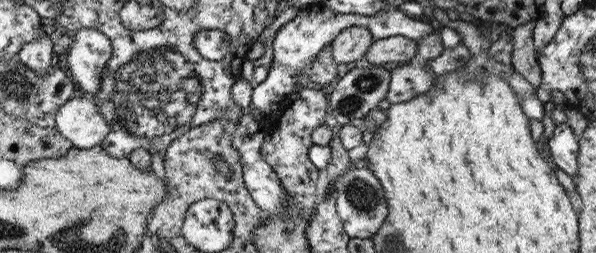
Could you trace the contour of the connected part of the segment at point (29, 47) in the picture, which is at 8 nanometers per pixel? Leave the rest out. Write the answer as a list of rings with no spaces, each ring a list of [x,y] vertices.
[[[50,28],[45,32],[46,34],[24,43],[17,55],[26,66],[36,70],[40,76],[48,74],[50,66],[55,64],[55,55],[52,52],[54,43],[50,38]]]

